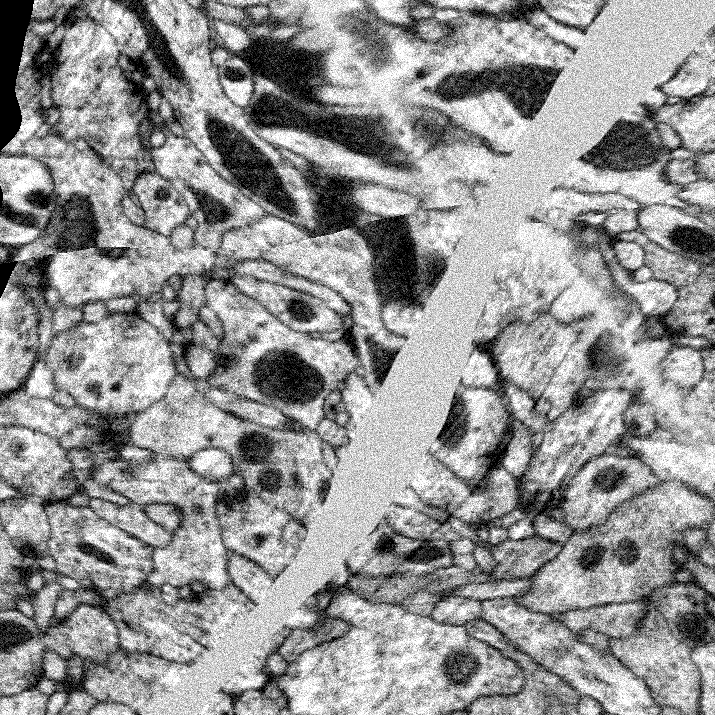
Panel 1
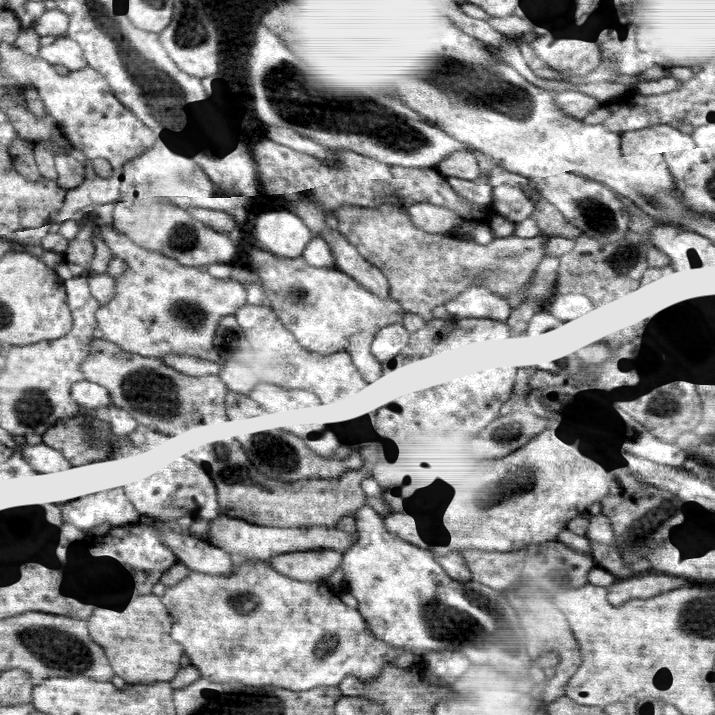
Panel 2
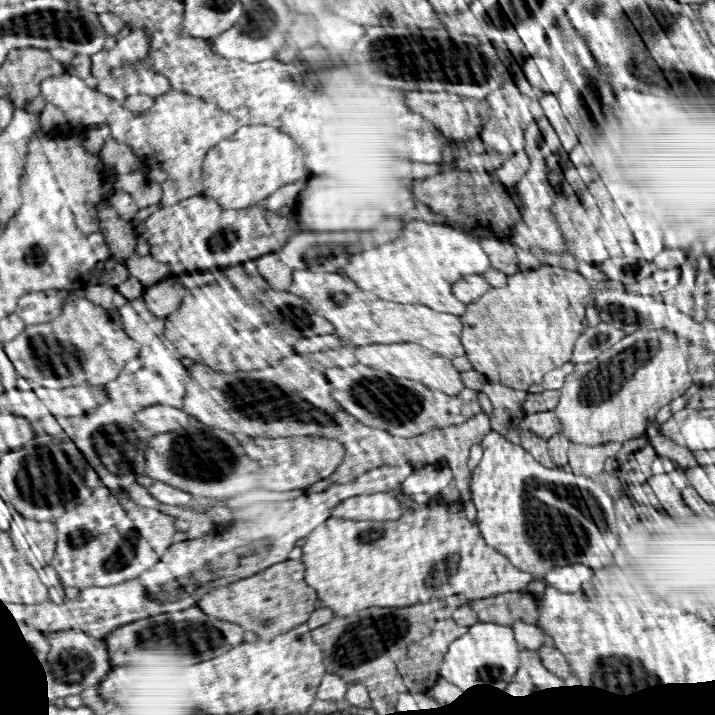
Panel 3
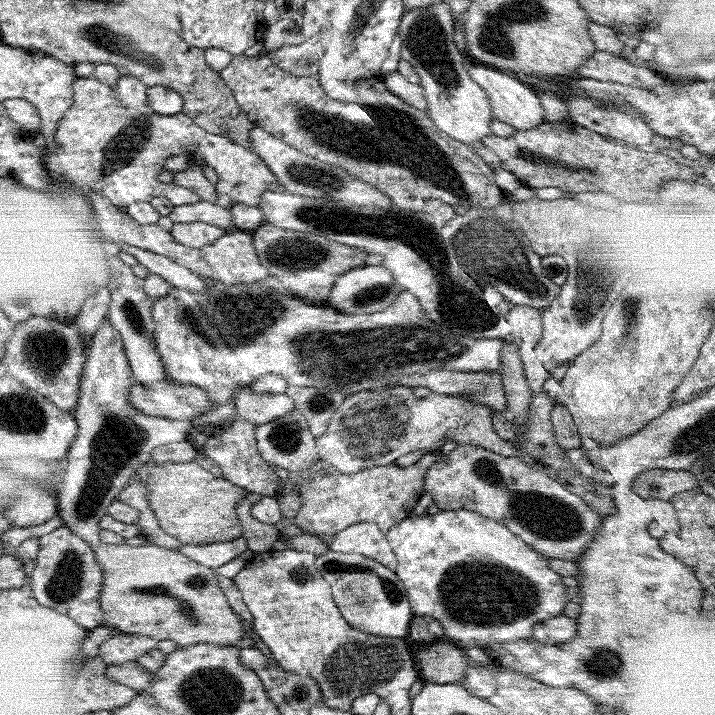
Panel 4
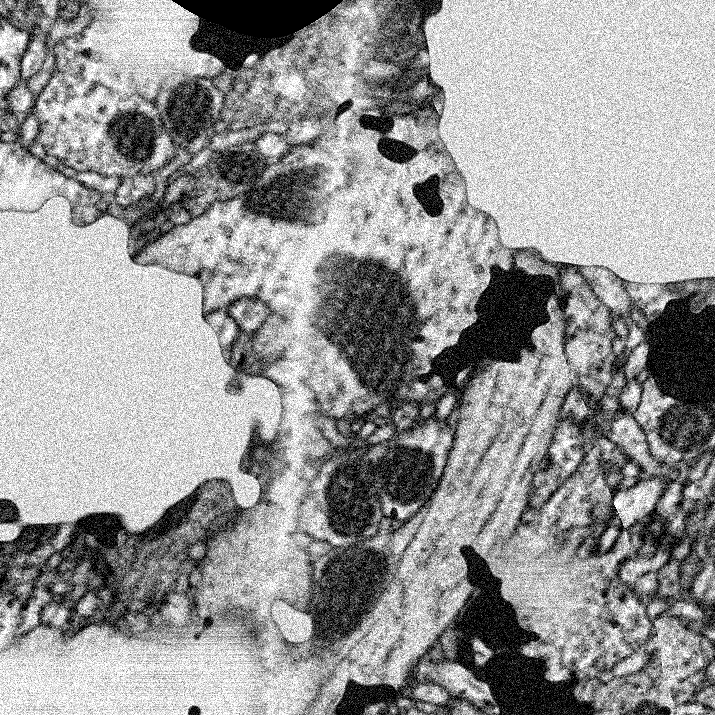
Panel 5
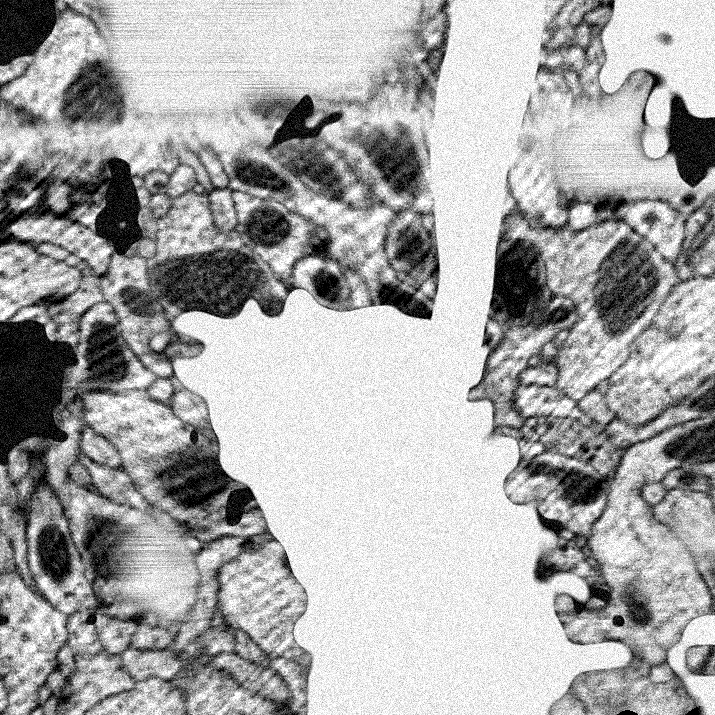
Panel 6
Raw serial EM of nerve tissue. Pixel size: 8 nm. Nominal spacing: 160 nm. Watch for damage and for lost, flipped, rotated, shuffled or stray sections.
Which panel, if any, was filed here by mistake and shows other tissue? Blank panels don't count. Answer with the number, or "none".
5

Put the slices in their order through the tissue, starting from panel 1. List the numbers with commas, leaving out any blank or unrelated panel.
1, 2, 3, 4, 6

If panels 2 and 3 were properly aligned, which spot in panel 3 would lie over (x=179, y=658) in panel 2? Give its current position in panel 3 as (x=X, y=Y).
(x=318, y=605)

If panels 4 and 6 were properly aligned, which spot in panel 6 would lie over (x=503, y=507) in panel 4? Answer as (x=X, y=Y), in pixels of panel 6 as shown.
(x=543, y=501)

